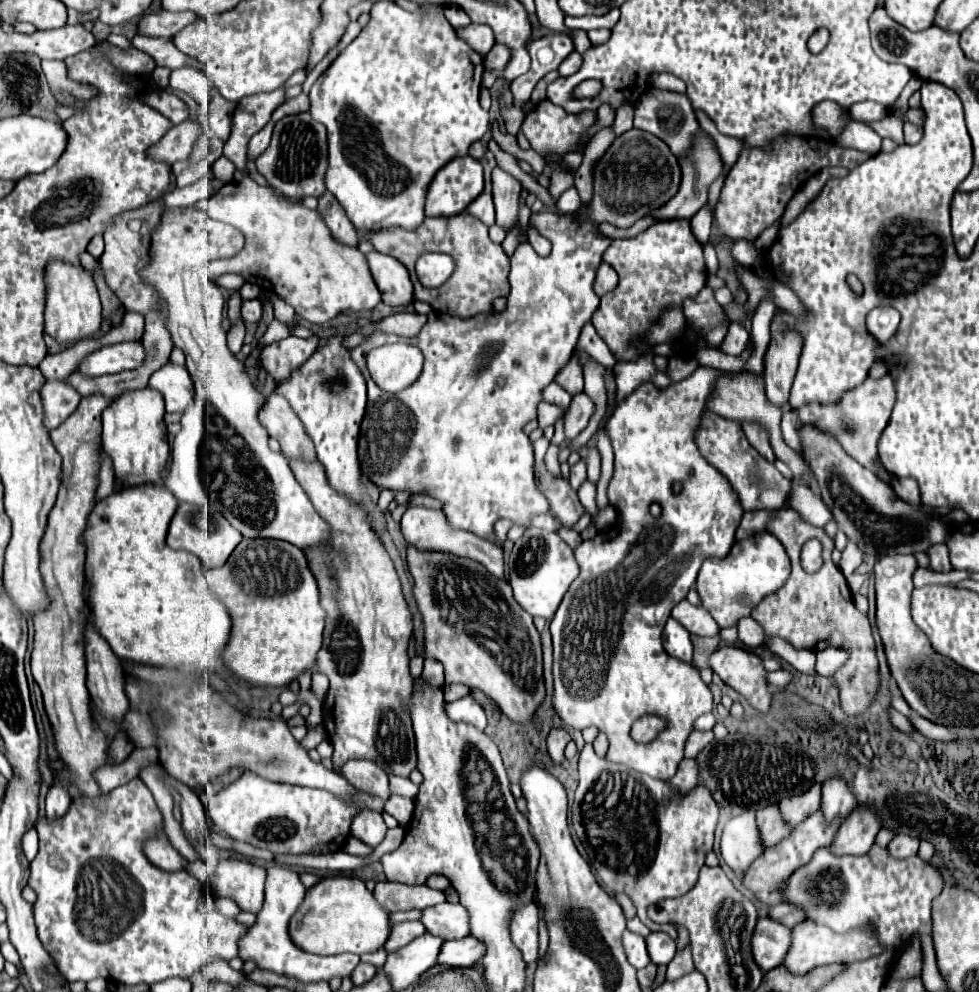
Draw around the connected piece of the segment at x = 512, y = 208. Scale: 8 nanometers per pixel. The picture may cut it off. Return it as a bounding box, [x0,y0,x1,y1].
[492,168,526,242]

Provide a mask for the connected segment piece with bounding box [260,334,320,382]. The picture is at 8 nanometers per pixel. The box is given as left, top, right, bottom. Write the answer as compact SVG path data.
M316 334L306 340L288 336L280 342L264 346L260 352L260 362L274 378L274 382L280 382L282 378L288 378L294 368L302 366L312 356L312 352L318 348L318 342L320 338Z

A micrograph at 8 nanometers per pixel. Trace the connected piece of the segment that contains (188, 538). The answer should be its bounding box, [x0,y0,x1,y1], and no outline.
[166,502,242,570]

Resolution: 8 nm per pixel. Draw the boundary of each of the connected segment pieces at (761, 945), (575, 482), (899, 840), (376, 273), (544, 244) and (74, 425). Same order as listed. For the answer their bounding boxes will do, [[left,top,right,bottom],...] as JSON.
[[752,918,790,972],[570,460,586,490],[888,834,920,858],[366,252,414,306],[528,226,550,256],[32,398,112,798]]

